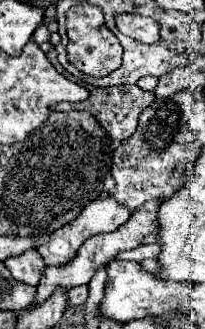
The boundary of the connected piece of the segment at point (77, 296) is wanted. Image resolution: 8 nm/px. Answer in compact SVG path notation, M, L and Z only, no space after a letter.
M78 285L78 287L70 289L68 293L70 293L68 305L80 305L80 303L86 303L86 297L88 297L88 285Z

